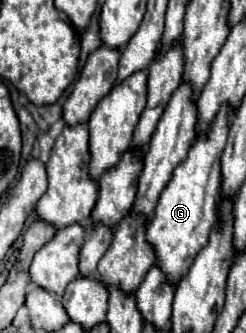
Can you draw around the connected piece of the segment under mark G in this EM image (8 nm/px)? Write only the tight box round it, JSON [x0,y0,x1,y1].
[145,107,229,285]

